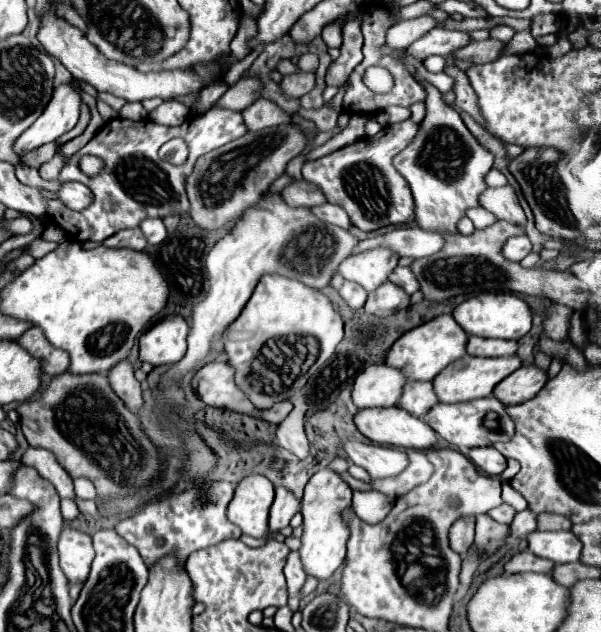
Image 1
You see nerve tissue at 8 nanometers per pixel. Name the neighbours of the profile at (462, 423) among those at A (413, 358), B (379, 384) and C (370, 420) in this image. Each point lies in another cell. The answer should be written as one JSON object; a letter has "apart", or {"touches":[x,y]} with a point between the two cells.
{"A":"apart","B":"apart","C":{"touches":[431,428]}}

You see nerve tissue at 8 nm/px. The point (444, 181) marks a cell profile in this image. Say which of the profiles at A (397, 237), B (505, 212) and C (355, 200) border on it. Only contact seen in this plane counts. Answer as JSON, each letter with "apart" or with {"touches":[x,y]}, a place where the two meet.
{"A":{"touches":[428,229]},"B":{"touches":[479,194]},"C":{"touches":[403,176]}}

